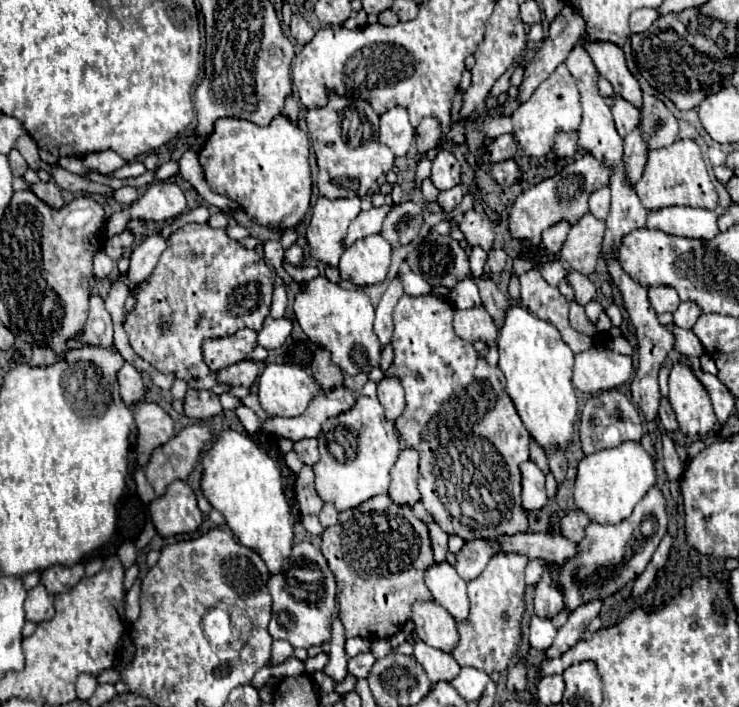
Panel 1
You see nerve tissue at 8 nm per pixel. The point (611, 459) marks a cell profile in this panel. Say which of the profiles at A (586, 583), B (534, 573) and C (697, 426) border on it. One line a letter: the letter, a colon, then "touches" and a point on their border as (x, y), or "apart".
A: touches (629, 514)
B: apart
C: apart

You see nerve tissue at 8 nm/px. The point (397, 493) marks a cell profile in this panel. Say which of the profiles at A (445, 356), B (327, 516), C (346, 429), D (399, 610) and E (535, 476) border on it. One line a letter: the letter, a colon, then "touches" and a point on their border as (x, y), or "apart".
A: touches (418, 468)
B: apart
C: touches (391, 468)
D: touches (397, 503)
E: apart

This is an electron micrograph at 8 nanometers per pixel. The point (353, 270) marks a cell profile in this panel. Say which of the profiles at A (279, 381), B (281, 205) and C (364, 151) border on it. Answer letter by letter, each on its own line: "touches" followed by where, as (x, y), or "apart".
A: apart
B: apart
C: apart

